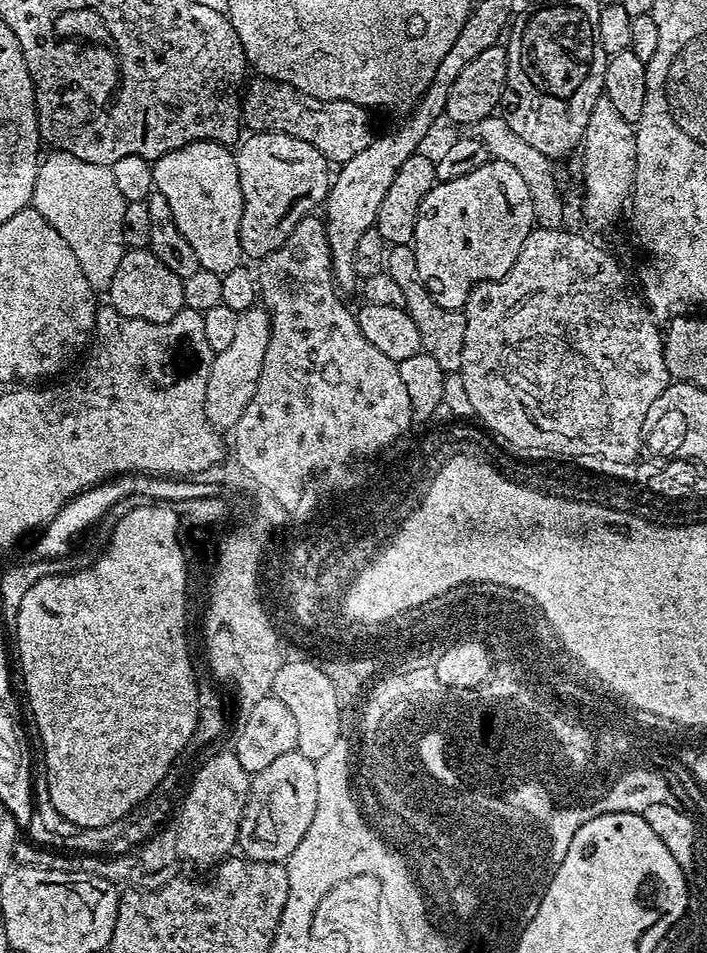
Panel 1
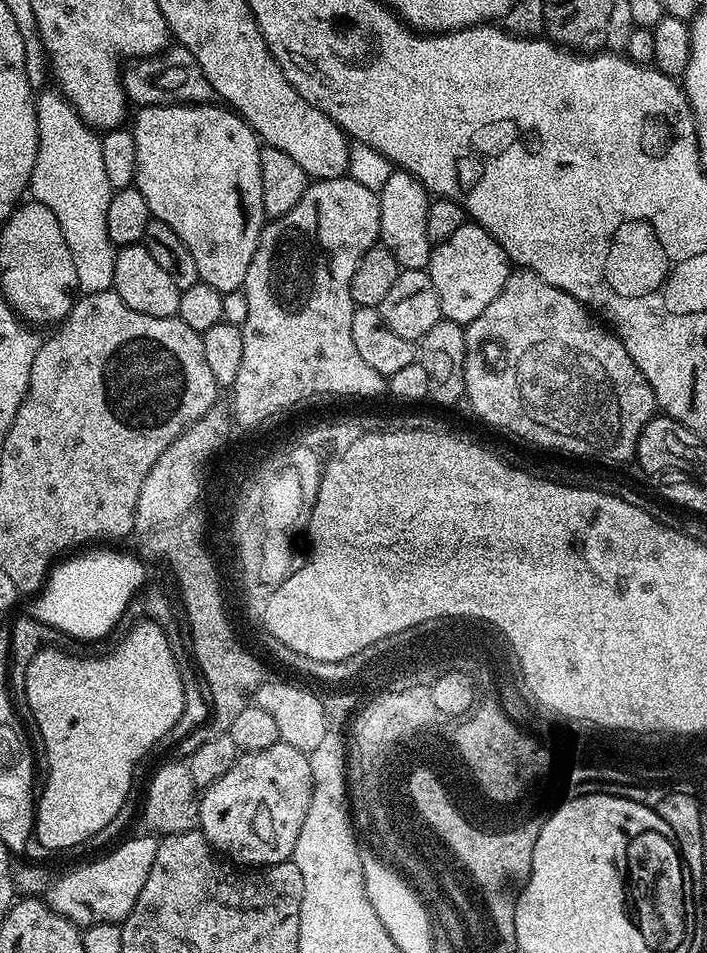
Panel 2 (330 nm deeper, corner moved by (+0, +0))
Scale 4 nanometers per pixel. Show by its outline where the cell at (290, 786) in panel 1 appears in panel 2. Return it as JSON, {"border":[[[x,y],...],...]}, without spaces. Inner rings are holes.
{"border":[[[281,742],[266,750],[243,753],[232,763],[231,770],[203,789],[200,796],[198,828],[217,853],[225,857],[233,856],[234,859],[241,860],[244,866],[281,864],[296,851],[298,834],[302,830],[302,822],[306,822],[306,814],[311,801],[311,759],[294,746]]]}

